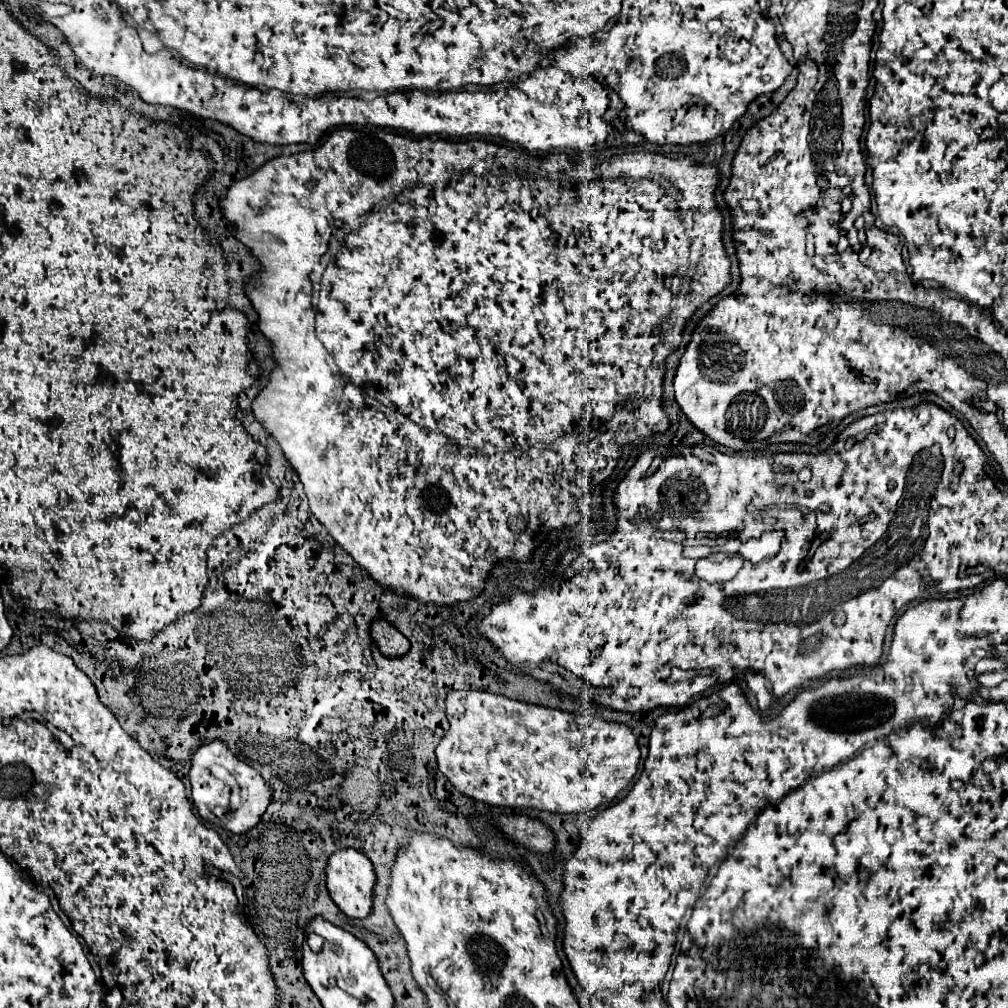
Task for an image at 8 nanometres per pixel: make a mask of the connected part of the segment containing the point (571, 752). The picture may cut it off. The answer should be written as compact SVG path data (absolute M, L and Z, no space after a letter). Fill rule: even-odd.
M486 691L446 695L450 729L436 747L440 771L464 795L494 807L586 813L608 805L635 776L640 749L628 725L514 701Z

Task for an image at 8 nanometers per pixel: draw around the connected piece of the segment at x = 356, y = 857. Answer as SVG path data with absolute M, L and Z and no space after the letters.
M348 847L348 849L338 849L336 853L332 853L328 857L328 865L326 865L326 887L328 887L328 893L330 893L332 901L348 917L362 919L362 917L366 917L370 913L370 909L372 909L374 883L376 883L376 875L374 875L374 869L372 869L370 859L364 857L364 853Z

